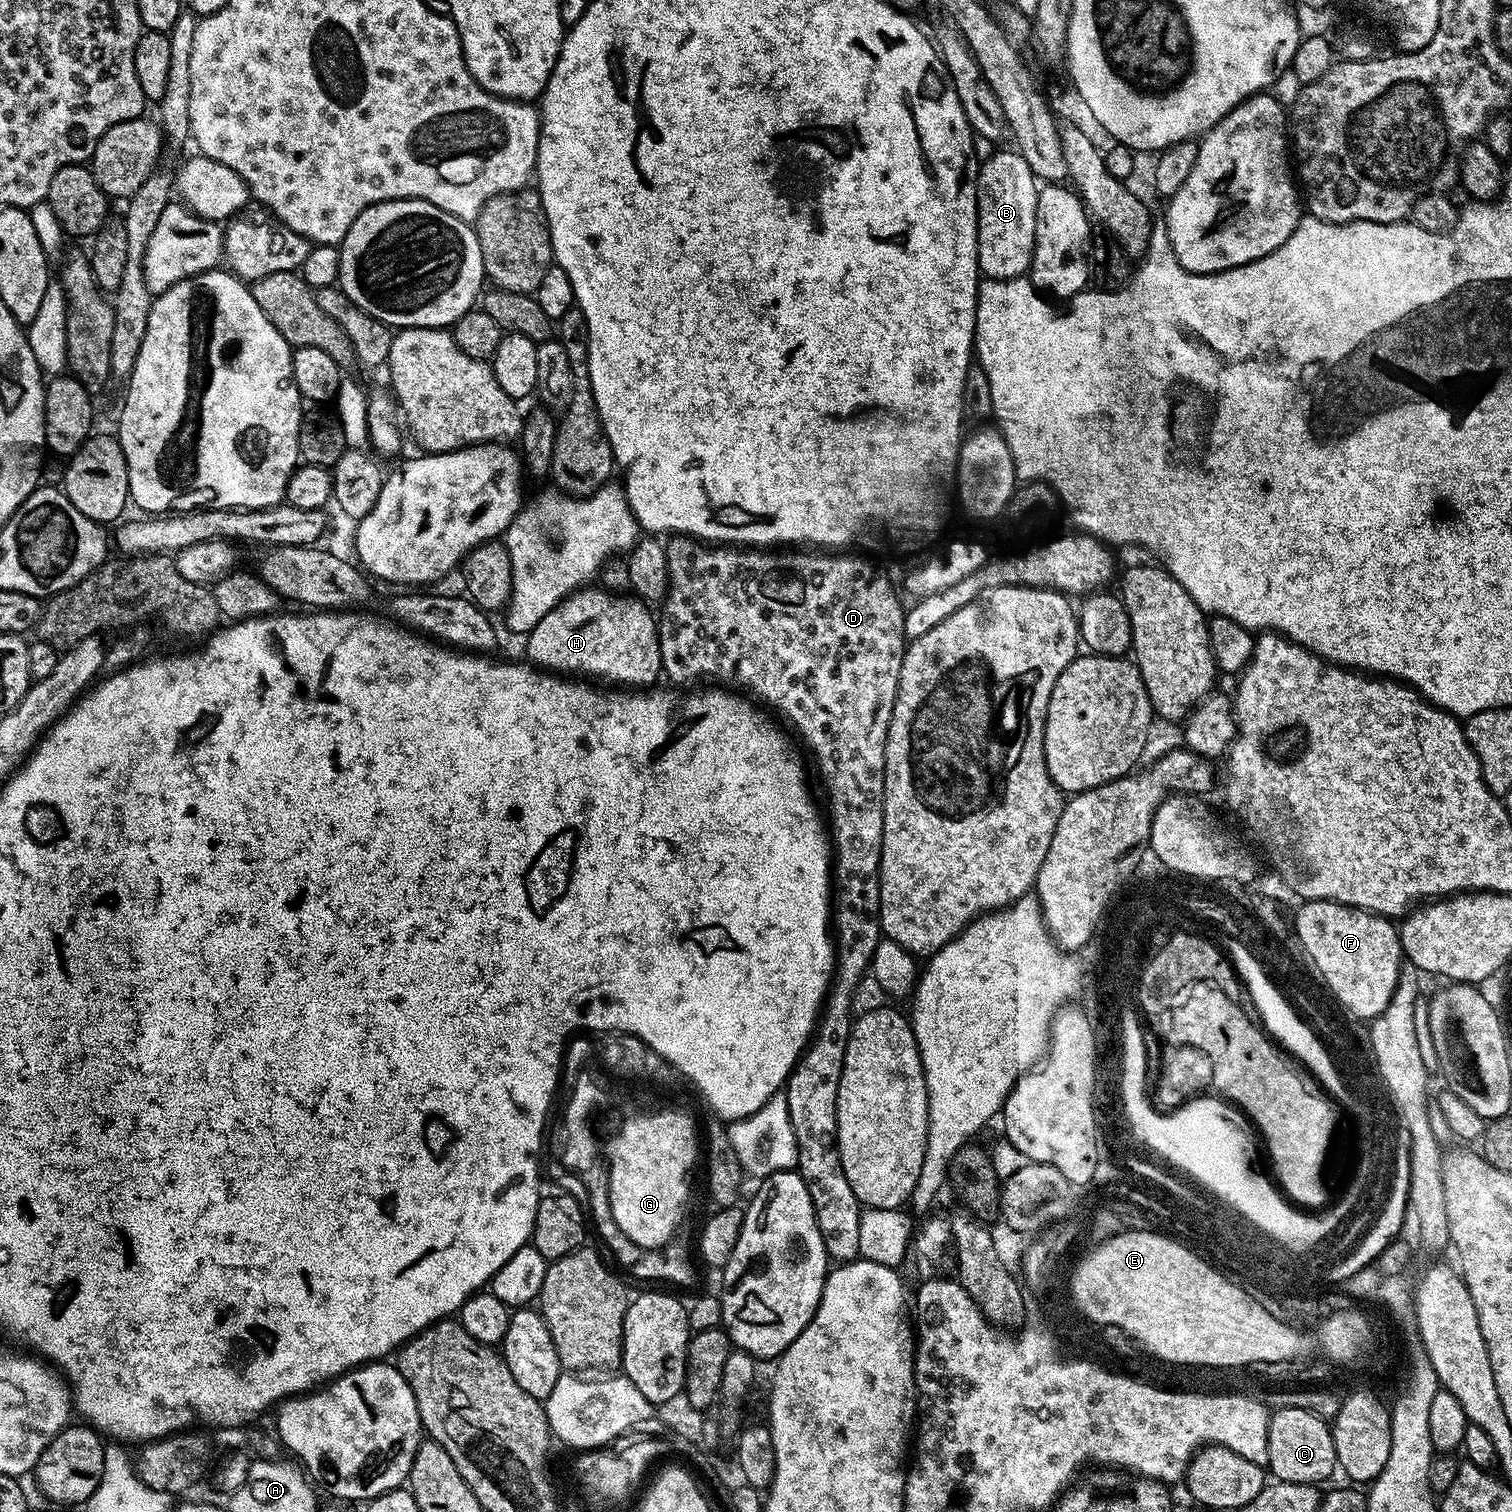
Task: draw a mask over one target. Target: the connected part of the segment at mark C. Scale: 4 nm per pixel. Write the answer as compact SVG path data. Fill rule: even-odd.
M1277 1408L1268 1417L1267 1471L1276 1480L1319 1485L1333 1471L1337 1471L1336 1451L1331 1427L1310 1410Z

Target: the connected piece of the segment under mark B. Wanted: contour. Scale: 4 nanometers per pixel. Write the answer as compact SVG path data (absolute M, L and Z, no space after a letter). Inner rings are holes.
M1015 150L996 152L979 165L976 174L976 221L978 266L989 280L1013 280L1032 267L1036 237L1038 181Z

